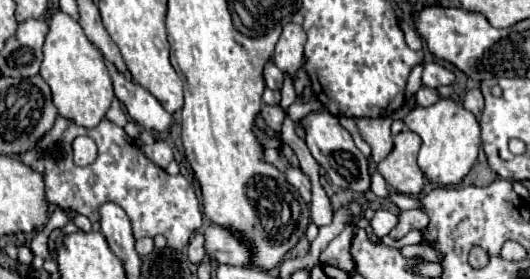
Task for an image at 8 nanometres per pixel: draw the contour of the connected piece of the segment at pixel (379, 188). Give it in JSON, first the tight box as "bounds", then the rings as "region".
{"bounds":[372,172,388,200],"region":[[[372,172],[372,192],[378,196],[378,198],[384,198],[388,200],[388,188],[386,188],[386,180],[382,178],[380,172]]]}

